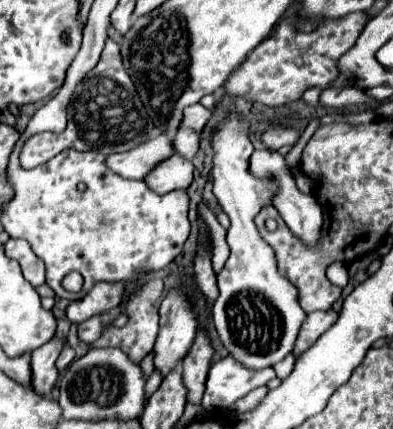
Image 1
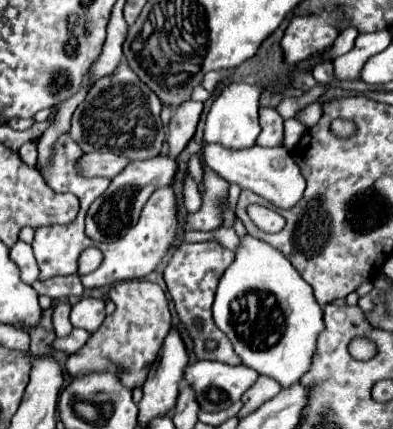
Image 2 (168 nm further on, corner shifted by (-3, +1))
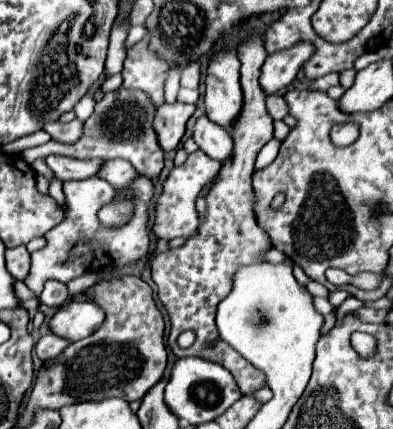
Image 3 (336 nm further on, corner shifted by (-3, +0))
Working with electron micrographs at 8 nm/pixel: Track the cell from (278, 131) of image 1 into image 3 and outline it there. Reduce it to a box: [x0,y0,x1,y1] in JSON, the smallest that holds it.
[152,36,274,394]

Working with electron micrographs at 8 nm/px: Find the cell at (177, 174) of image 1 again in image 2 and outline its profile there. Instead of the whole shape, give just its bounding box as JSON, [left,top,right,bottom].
[86,155,176,241]

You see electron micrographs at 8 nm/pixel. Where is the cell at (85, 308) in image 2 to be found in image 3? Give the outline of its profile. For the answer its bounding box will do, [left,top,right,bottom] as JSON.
[50,302,104,342]

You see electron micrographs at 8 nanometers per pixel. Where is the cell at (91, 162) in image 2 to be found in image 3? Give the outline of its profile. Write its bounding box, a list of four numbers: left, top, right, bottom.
[46,156,104,180]

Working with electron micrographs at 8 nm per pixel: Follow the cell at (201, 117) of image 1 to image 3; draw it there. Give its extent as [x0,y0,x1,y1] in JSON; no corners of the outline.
[154,102,196,152]

